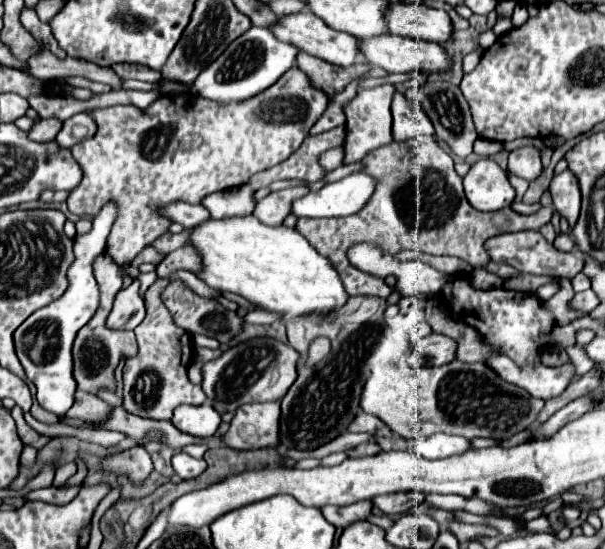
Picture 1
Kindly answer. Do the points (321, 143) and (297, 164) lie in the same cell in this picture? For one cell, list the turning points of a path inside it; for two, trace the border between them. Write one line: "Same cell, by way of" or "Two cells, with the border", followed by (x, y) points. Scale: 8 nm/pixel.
Same cell, by way of (310, 154)

